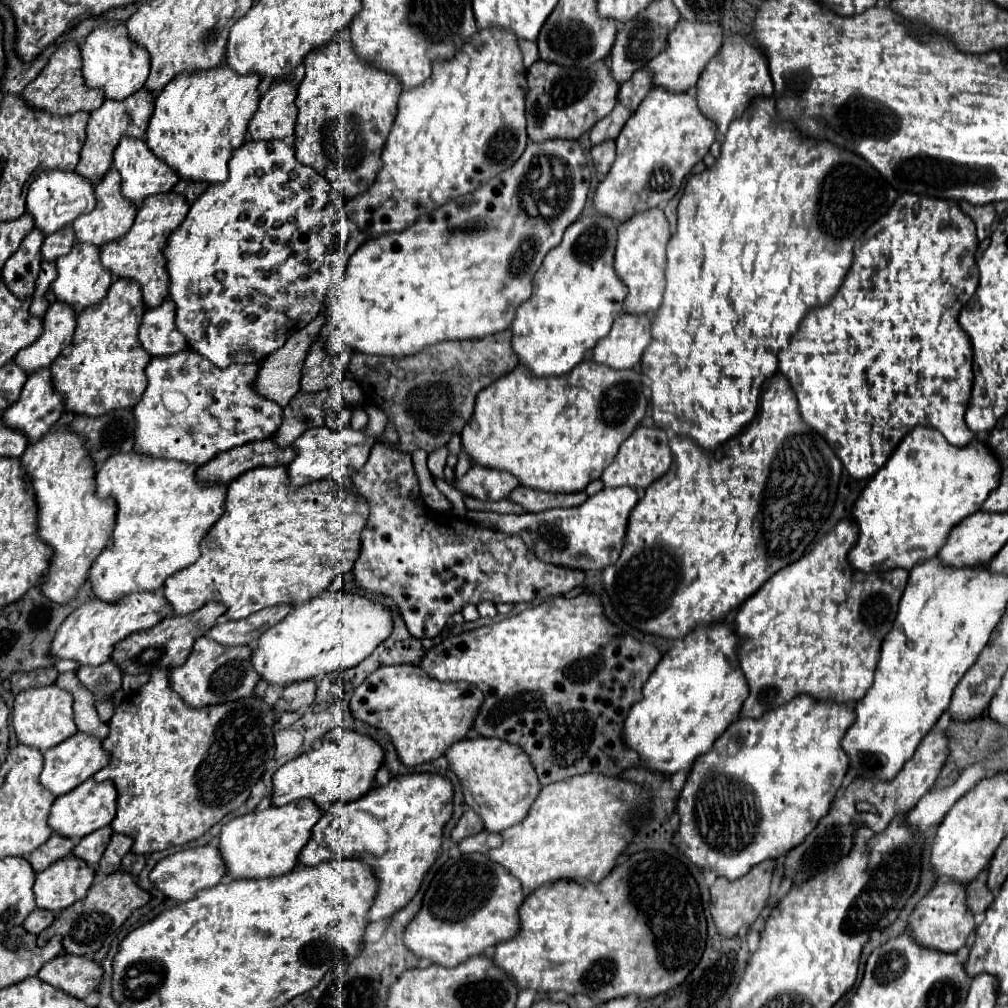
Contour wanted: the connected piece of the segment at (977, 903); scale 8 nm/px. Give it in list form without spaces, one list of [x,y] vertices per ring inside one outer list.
[[[987,869],[979,873],[969,885],[967,885],[967,907],[971,913],[983,913],[993,901],[993,893],[987,889]]]

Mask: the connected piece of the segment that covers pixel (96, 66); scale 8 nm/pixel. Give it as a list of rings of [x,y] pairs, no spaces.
[[[105,21],[99,23],[81,45],[83,53],[83,77],[87,87],[103,89],[105,97],[109,99],[125,99],[131,93],[139,91],[145,81],[151,67],[151,61],[147,57],[147,49],[139,49],[139,45],[131,45],[131,39],[127,37],[127,27],[123,21]]]

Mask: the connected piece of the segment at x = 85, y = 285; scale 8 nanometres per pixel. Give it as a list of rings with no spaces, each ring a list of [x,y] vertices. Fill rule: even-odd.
[[[75,243],[69,255],[59,257],[59,261],[55,261],[59,275],[51,283],[51,291],[57,295],[59,301],[73,305],[77,313],[91,307],[91,305],[101,303],[101,299],[107,295],[107,291],[113,283],[113,275],[109,269],[103,269],[103,265],[99,261],[99,253],[101,253],[101,249],[95,249],[95,245]]]

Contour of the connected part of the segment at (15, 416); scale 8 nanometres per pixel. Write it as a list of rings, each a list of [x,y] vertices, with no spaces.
[[[39,369],[39,373],[31,373],[23,391],[21,391],[21,399],[11,405],[1,417],[7,425],[21,429],[29,441],[37,441],[41,439],[63,415],[63,397],[59,397],[59,393],[55,393],[55,389],[51,389],[51,369]]]

